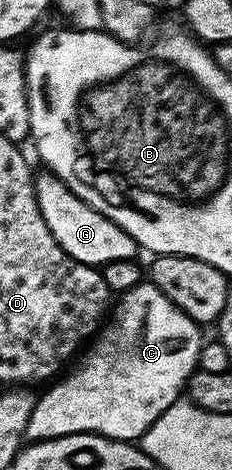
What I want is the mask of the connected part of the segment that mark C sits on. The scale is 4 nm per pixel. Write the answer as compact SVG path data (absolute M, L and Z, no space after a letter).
M144 280L133 288L124 291L116 308L112 309L108 320L100 329L96 340L87 352L86 350L80 355L80 358L68 369L67 376L62 375L56 379L53 385L43 396L42 394L36 399L33 412L30 414L29 424L26 425L24 437L28 441L43 441L45 439L63 438L65 435L92 433L105 435L106 438L117 439L119 441L136 441L147 431L152 424L159 419L172 404L180 399L183 389L186 387L188 379L198 369L200 348L203 346L204 339L201 336L200 325L193 321L187 314L181 312L179 308L160 289L153 285L149 280Z

